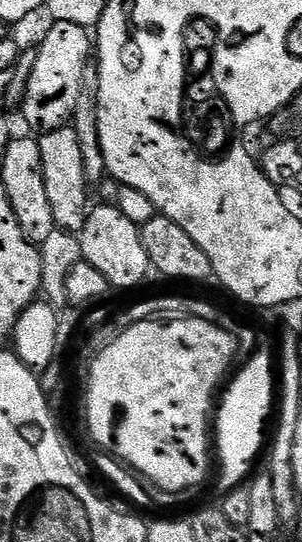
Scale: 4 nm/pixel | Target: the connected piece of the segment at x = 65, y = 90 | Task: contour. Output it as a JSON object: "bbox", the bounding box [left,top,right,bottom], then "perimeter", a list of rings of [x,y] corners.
{"bbox":[23,22,91,133],"perimeter":[[[59,22],[52,26],[42,37],[41,47],[36,48],[35,69],[31,69],[23,96],[25,119],[37,133],[54,131],[72,120],[79,89],[83,89],[83,69],[87,69],[87,61],[91,58],[91,35],[86,28]]]}

